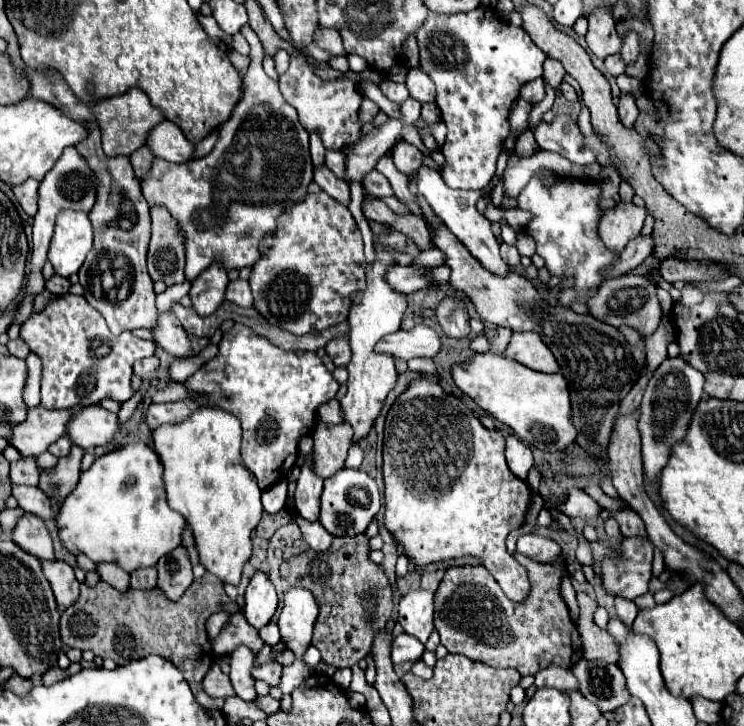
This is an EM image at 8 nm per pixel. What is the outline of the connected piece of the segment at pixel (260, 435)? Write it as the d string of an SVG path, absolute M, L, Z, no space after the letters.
M235 324L229 332L223 334L217 356L207 364L203 364L191 378L187 378L183 386L187 388L189 394L193 392L195 398L185 398L167 404L151 404L145 416L149 430L155 432L153 428L159 428L161 424L179 424L201 406L215 406L225 412L231 412L241 420L243 426L243 444L241 444L243 464L255 474L257 486L261 490L267 490L271 488L271 484L287 480L299 456L297 454L299 438L313 432L315 412L319 404L331 400L339 390L339 384L333 380L331 372L323 366L321 358L315 352L285 352L281 348L275 348L267 338L257 336L251 328L243 324Z

